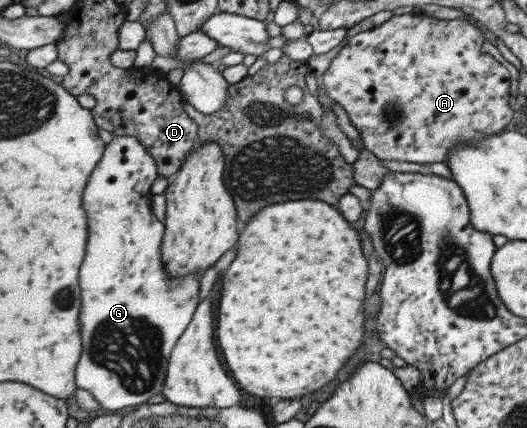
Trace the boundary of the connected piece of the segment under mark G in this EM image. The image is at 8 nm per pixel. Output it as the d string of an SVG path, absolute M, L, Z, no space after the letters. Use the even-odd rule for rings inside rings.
M112 135L110 142L104 145L96 166L90 171L82 192L88 240L78 272L81 353L74 369L74 380L76 387L90 393L105 412L138 406L160 393L170 351L186 329L198 304L201 274L168 277L160 261L164 225L156 220L149 205L153 197L149 192L150 185L157 175L154 159L137 138L132 135Z

